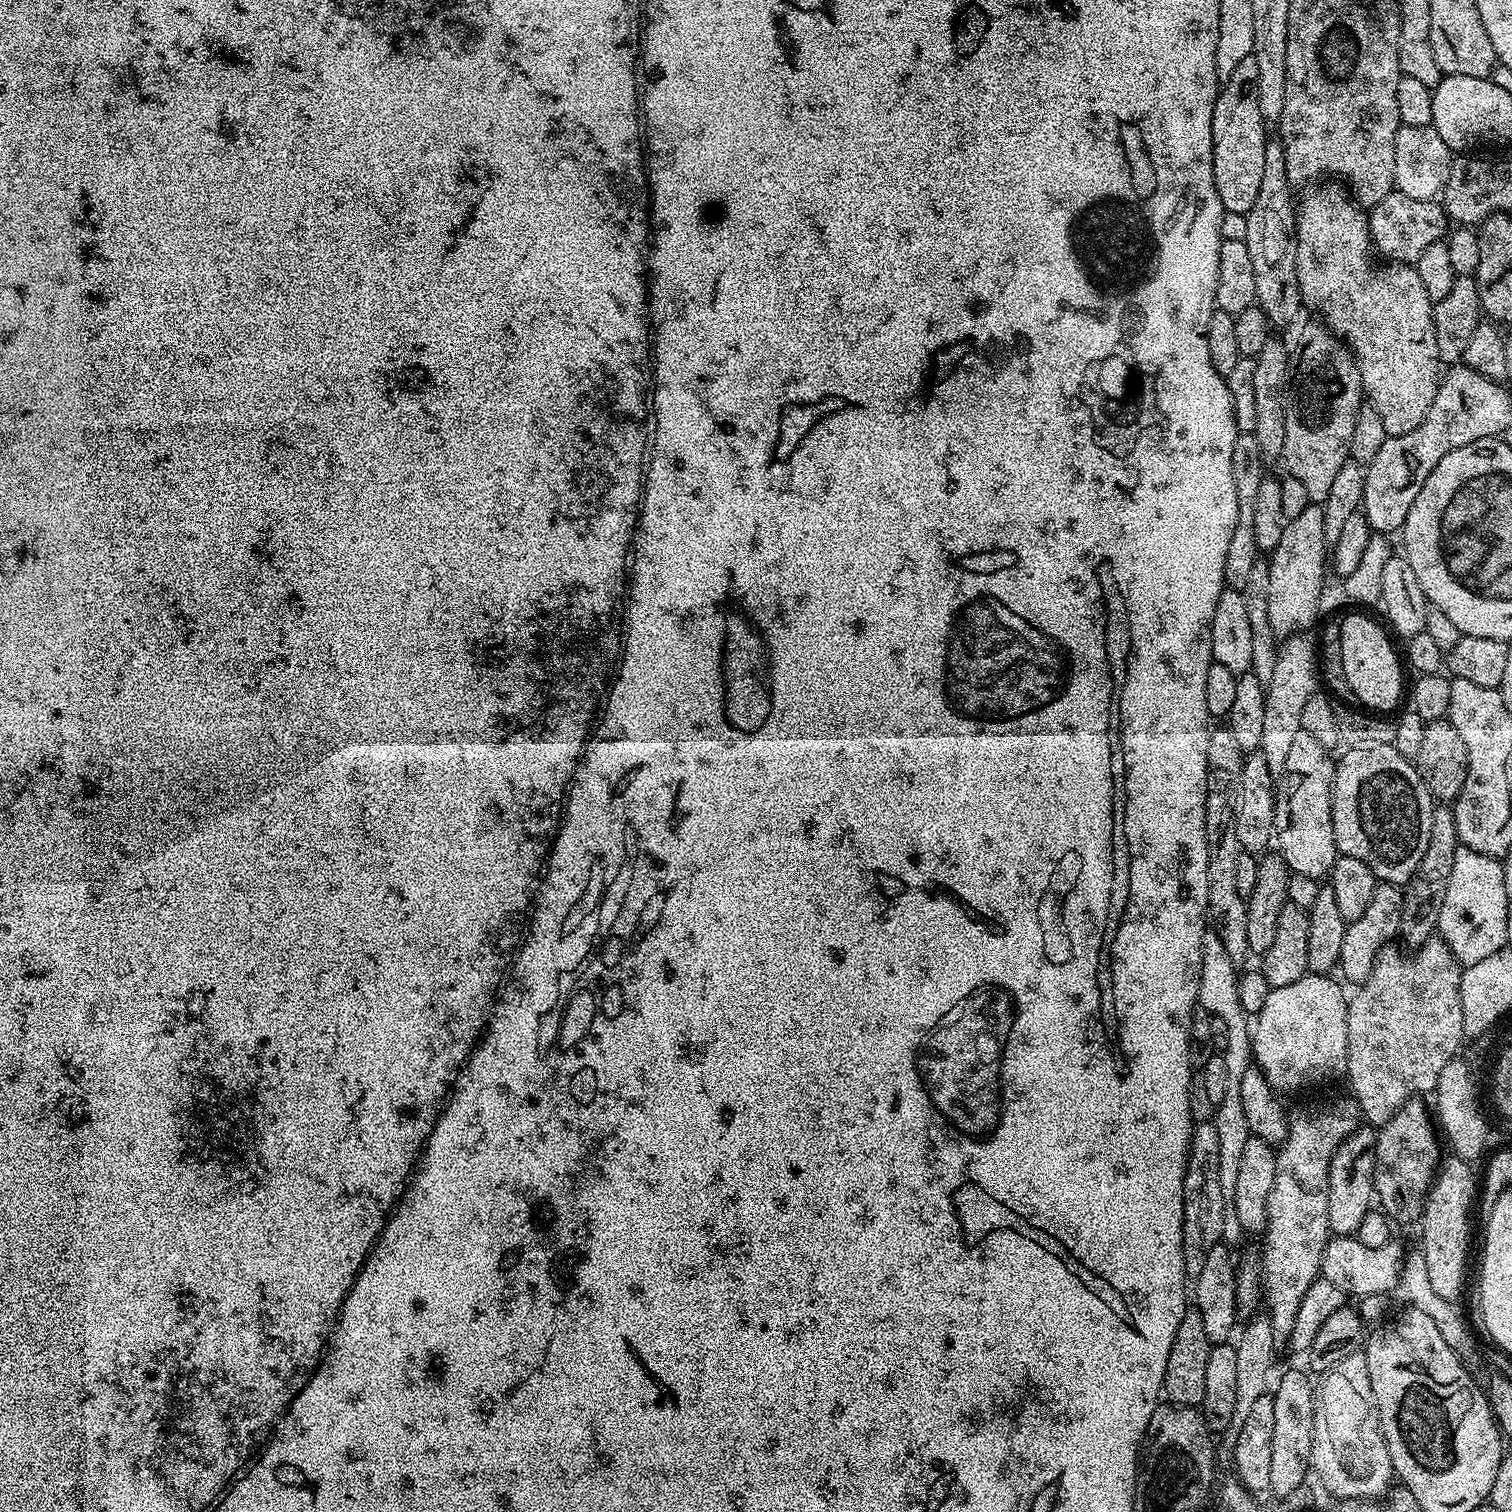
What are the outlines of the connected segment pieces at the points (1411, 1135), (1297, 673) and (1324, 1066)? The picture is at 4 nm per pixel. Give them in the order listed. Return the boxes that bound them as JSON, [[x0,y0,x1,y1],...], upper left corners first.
[[1374,1098,1442,1221],[1258,634,1318,777],[1252,974,1348,1093]]

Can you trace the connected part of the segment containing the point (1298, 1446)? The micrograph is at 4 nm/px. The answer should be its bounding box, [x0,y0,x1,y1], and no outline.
[1270,1368,1316,1498]

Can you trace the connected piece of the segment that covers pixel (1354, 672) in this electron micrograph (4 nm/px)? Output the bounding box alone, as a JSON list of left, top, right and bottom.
[1340,616,1406,714]

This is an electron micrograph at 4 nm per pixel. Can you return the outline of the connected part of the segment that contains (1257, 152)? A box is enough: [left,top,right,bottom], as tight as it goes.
[1212,55,1269,214]

